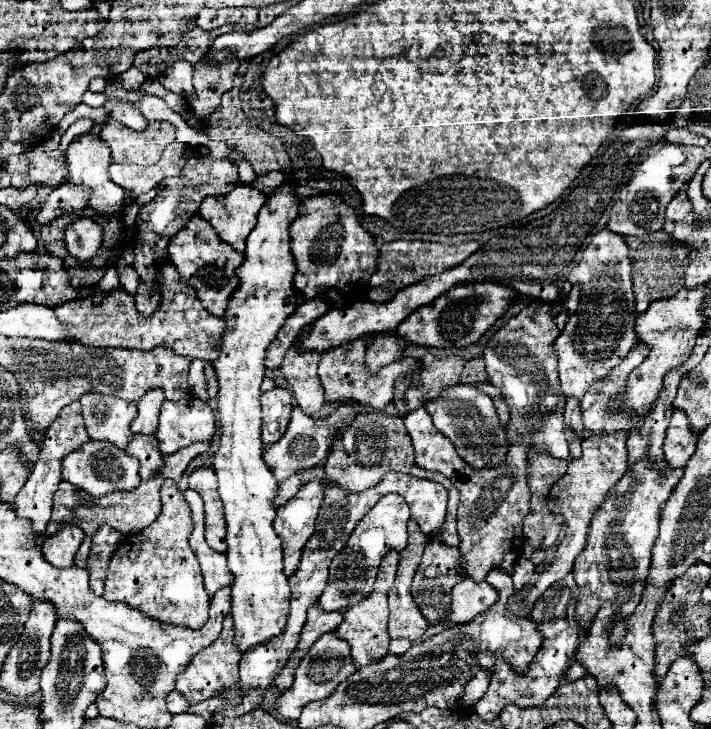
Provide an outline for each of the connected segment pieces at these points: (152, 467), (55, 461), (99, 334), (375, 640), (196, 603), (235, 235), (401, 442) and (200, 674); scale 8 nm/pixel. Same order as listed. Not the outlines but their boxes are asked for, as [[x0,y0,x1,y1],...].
[[126,434,164,480],[14,400,88,540],[56,262,224,360],[336,552,398,668],[102,480,210,628],[198,184,266,252],[324,410,460,546],[176,616,244,706]]

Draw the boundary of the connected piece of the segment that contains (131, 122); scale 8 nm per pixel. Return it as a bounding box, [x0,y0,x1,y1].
[110,102,150,132]

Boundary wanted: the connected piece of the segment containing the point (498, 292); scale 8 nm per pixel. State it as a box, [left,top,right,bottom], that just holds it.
[396,282,518,348]

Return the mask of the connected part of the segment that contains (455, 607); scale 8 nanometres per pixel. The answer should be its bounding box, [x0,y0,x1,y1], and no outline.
[448,580,498,622]

